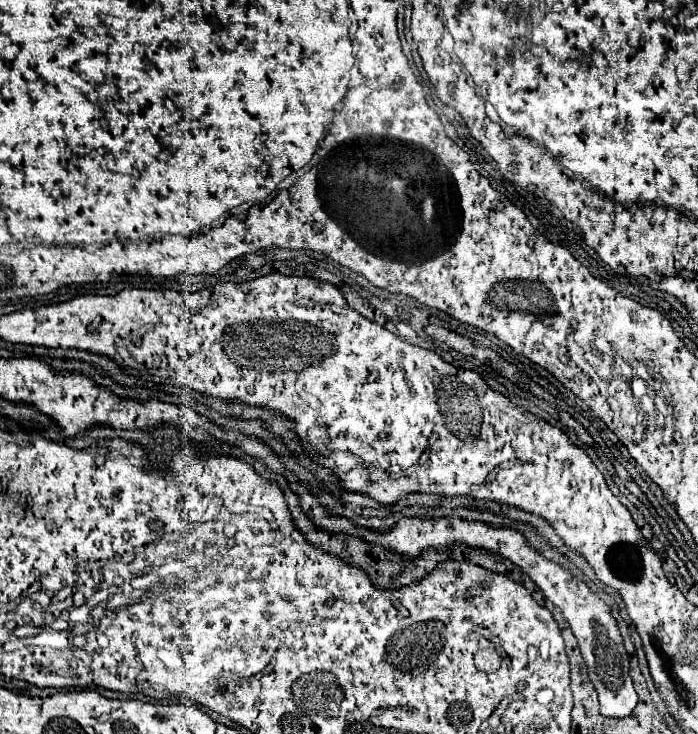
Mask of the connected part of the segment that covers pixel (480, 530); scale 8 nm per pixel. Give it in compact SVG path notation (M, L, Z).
M404 517L388 531L374 531L368 543L382 545L388 549L394 549L402 553L404 557L420 557L420 553L426 547L446 547L452 543L464 543L470 547L482 547L488 551L494 551L512 563L516 563L524 573L532 577L532 581L542 589L546 599L550 599L566 617L566 621L572 627L572 633L578 639L582 657L588 667L590 681L594 683L600 699L600 713L606 717L628 717L636 703L638 695L632 687L632 679L628 673L628 653L624 649L624 641L620 635L618 621L612 615L612 609L576 575L572 575L566 567L546 559L540 555L530 543L526 543L524 533L520 533L514 527L492 527L484 521L466 521L466 519L424 519L424 517Z

